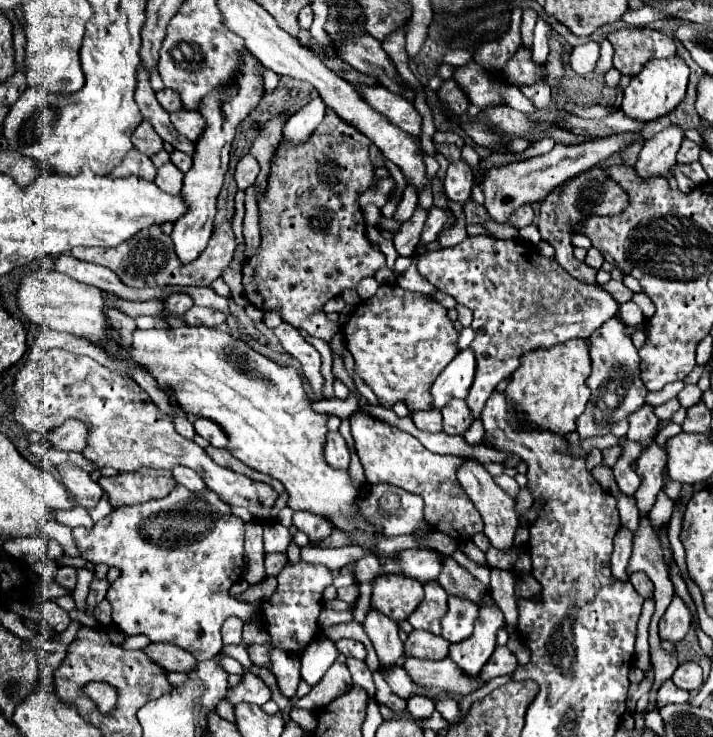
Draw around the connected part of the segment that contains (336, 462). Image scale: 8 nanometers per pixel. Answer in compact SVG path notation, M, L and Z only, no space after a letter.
M328 433L328 439L324 443L324 459L334 469L342 469L342 471L348 469L350 453L348 453L346 441L340 433Z

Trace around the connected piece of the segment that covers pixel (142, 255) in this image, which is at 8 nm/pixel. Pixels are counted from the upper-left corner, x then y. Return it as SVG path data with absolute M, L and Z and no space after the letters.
M232 219L222 221L210 237L208 247L200 253L200 259L192 263L180 263L170 235L166 235L160 225L152 225L144 231L138 231L132 239L118 247L74 247L72 255L82 261L92 261L98 265L110 267L122 283L130 287L164 287L164 285L210 285L214 279L220 277L222 269L230 265L232 253L236 249L236 237L232 231Z

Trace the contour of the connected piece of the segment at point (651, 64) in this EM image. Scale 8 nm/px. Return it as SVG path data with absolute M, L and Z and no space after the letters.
M674 55L672 59L652 59L642 67L638 75L632 77L630 85L624 89L624 99L620 107L628 117L636 117L642 121L652 121L660 115L666 115L684 99L688 77L690 77L690 67L682 57Z

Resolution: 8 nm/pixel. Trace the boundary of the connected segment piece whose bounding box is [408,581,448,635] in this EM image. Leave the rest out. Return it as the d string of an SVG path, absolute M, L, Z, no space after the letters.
M428 581L424 585L424 599L422 603L416 607L416 611L408 617L408 623L414 629L426 629L432 631L434 635L440 635L442 627L440 627L440 619L446 615L446 599L448 593L444 591L444 587L440 587L438 581Z

